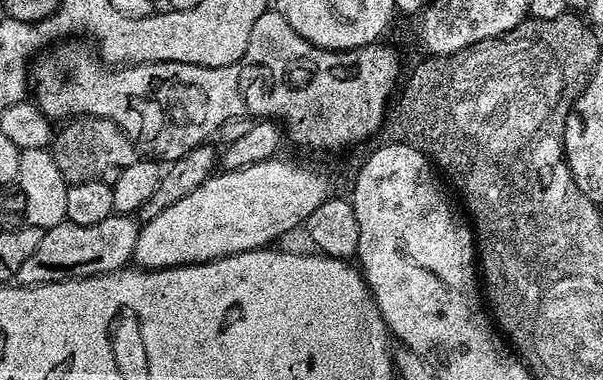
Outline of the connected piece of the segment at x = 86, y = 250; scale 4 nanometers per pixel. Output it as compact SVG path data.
M115 213L100 220L100 224L81 226L68 221L56 224L43 233L36 252L32 252L32 256L20 264L16 275L17 285L39 286L49 282L67 282L73 278L87 278L121 270L133 259L139 229L139 223L133 217Z

